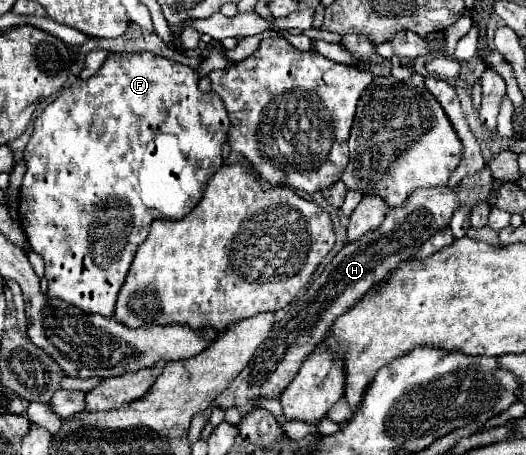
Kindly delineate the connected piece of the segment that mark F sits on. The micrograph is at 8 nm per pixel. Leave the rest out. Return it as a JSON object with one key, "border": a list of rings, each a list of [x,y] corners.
{"border":[[[140,52],[140,54],[110,54],[102,68],[90,76],[88,80],[78,78],[72,86],[64,88],[62,94],[52,100],[44,112],[34,122],[34,132],[26,144],[24,150],[24,162],[26,172],[20,186],[20,198],[18,198],[18,220],[22,224],[22,230],[28,238],[30,248],[42,256],[46,266],[46,280],[48,280],[48,298],[60,298],[84,314],[102,314],[106,318],[114,316],[114,306],[118,292],[124,284],[124,278],[128,274],[128,268],[134,260],[134,254],[138,246],[146,240],[148,228],[152,220],[156,218],[168,218],[168,220],[180,220],[184,218],[202,198],[208,180],[214,172],[224,164],[222,162],[222,146],[228,138],[228,112],[218,100],[214,92],[200,92],[196,88],[196,72],[184,64],[178,64],[174,60],[166,60],[162,56],[156,56],[152,52]]]}

